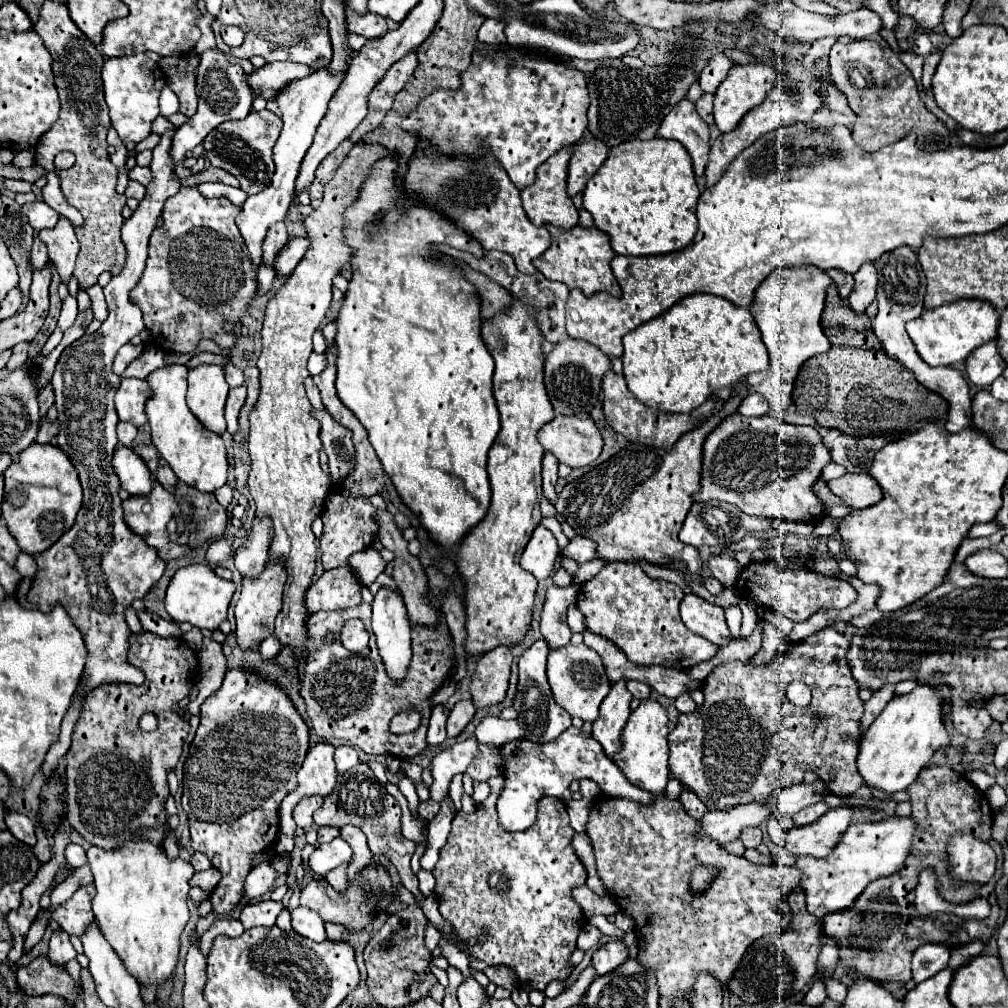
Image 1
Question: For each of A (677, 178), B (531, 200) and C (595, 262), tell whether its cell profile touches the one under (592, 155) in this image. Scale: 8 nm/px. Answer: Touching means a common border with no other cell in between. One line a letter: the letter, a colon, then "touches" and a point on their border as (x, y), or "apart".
A: touches (597, 170)
B: touches (568, 171)
C: apart

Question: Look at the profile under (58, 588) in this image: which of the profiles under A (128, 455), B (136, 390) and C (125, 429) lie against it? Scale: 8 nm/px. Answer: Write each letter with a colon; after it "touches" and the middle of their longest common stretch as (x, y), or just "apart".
A: touches (113, 467)
B: touches (113, 401)
C: touches (117, 432)

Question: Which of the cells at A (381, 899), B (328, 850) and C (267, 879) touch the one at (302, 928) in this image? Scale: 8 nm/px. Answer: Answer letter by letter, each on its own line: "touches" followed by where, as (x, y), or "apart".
A: touches (314, 912)
B: apart
C: apart

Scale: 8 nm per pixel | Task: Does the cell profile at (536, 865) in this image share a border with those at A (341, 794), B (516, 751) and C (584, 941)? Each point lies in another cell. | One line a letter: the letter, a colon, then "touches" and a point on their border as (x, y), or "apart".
A: touches (449, 921)
B: touches (536, 809)
C: touches (578, 934)

